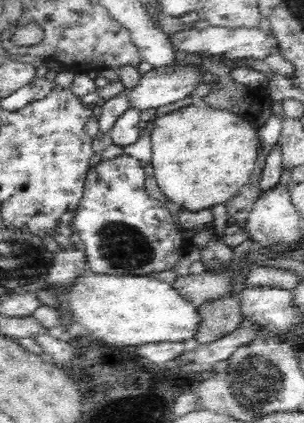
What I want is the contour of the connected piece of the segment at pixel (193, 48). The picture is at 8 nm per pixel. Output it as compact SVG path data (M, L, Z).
M202 26L191 27L170 35L170 41L177 51L187 55L209 55L209 57L223 57L223 59L265 59L267 55L277 51L277 41L271 32L260 29L230 30L223 27Z

